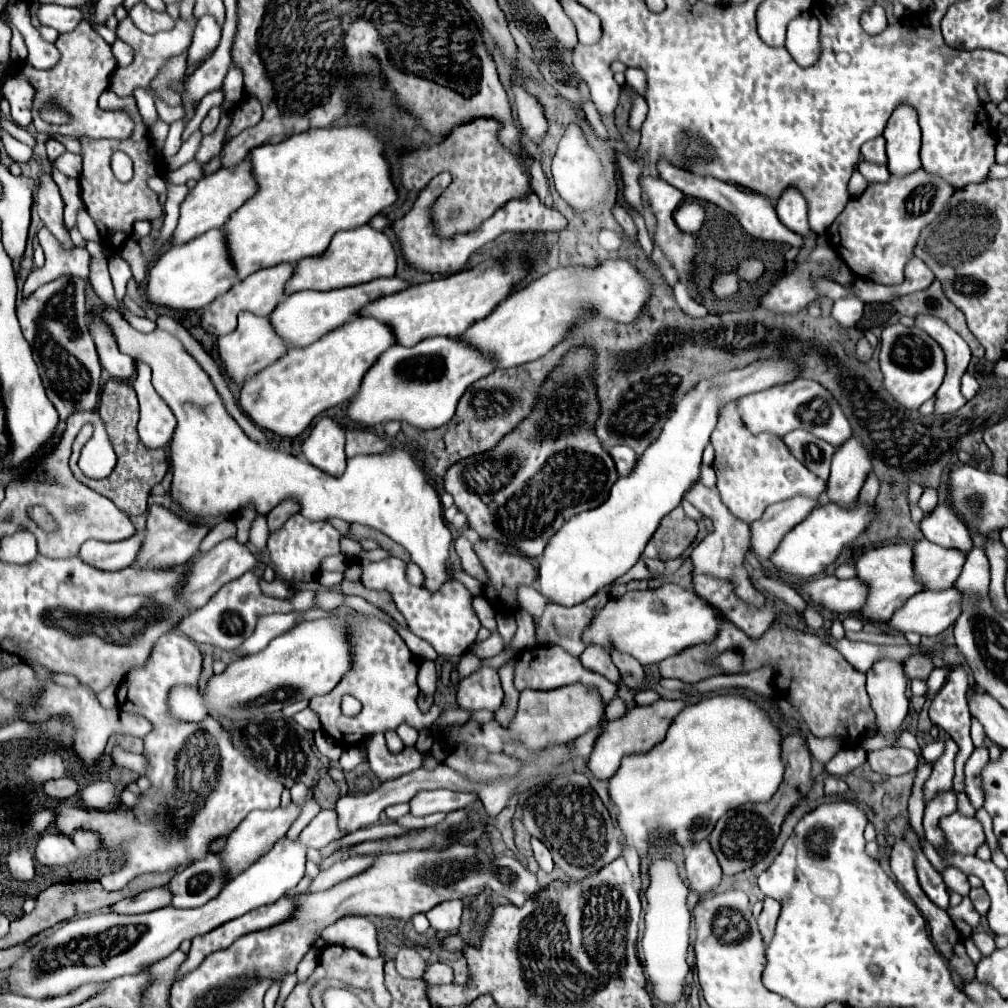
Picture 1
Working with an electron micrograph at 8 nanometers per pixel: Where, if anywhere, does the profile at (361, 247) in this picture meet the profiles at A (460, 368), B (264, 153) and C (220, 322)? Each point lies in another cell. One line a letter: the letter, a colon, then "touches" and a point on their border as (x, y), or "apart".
A: apart
B: touches (330, 242)
C: touches (289, 279)

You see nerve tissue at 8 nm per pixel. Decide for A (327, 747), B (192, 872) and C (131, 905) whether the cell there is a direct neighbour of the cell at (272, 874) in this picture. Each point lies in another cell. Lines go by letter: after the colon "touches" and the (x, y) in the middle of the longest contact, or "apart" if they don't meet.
A: apart
B: touches (201, 905)
C: touches (142, 913)

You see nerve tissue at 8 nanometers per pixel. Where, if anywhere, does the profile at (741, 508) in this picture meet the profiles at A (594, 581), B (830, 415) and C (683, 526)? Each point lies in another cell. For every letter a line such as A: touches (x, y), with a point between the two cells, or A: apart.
A: touches (717, 419)
B: touches (748, 430)
C: apart

